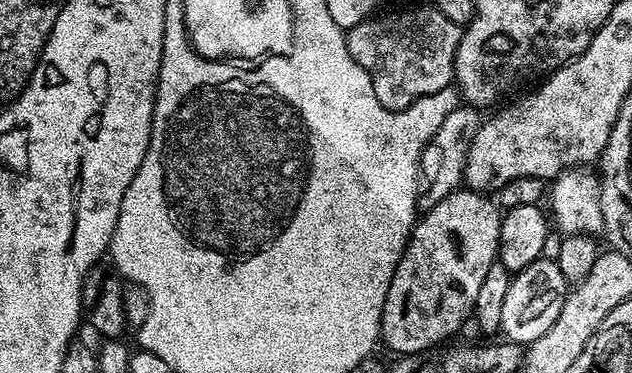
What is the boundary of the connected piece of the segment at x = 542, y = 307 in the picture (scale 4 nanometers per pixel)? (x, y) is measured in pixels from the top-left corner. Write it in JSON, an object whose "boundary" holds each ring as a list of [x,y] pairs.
{"boundary":[[[543,255],[535,263],[516,270],[512,274],[507,287],[507,299],[503,302],[503,323],[501,333],[508,340],[528,347],[535,339],[539,339],[559,319],[563,311],[565,294],[571,288],[563,271],[559,271],[556,260],[552,256]]]}

